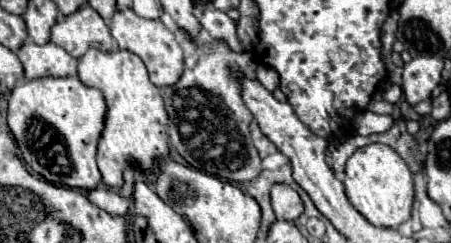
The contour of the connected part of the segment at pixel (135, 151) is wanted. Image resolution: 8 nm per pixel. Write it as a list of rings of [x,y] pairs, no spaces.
[[[90,48],[78,60],[78,78],[86,86],[100,88],[106,100],[106,120],[98,142],[98,170],[106,186],[120,188],[122,172],[126,166],[140,170],[152,168],[152,164],[168,156],[168,134],[166,134],[166,110],[162,104],[160,88],[148,78],[144,62],[130,50],[96,50]]]

